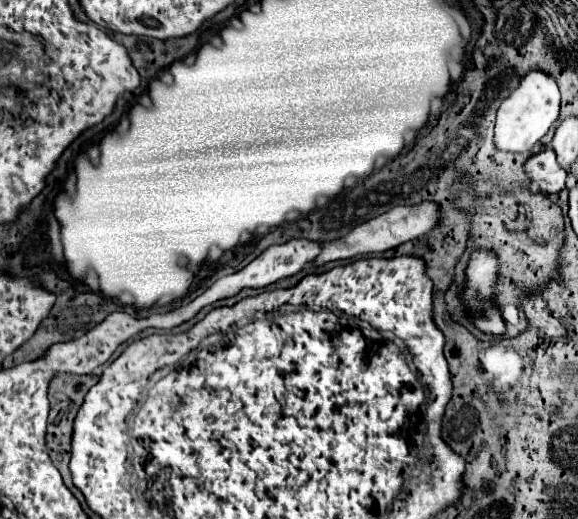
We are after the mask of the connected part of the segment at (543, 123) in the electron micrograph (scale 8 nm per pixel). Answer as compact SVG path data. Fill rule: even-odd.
M528 71L520 87L502 101L496 117L494 145L498 151L530 151L560 117L560 91L552 77L542 71Z

